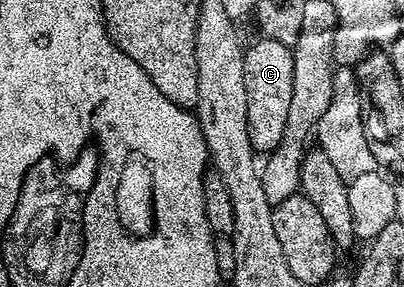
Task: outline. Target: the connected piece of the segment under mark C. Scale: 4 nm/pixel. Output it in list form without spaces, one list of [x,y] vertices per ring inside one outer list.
[[[264,38],[257,39],[256,44],[248,43],[243,53],[245,66],[245,98],[247,99],[247,129],[251,147],[259,154],[270,154],[281,142],[285,133],[286,119],[289,118],[289,102],[292,101],[294,80],[294,54],[290,47],[281,42]]]

